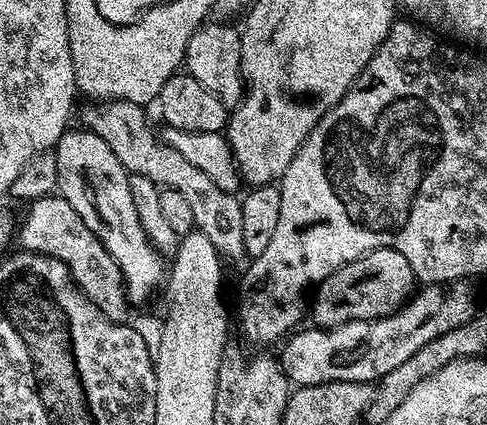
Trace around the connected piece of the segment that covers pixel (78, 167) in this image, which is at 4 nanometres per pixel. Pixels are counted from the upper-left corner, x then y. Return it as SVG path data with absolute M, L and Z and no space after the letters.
M87 130L72 131L64 131L54 149L58 166L56 192L74 206L78 218L90 226L98 242L106 246L110 258L118 262L129 305L144 304L151 298L152 291L161 287L166 276L166 264L160 261L163 260L161 253L153 248L146 230L142 230L142 222L138 222L134 198L130 198L130 174L98 134Z

